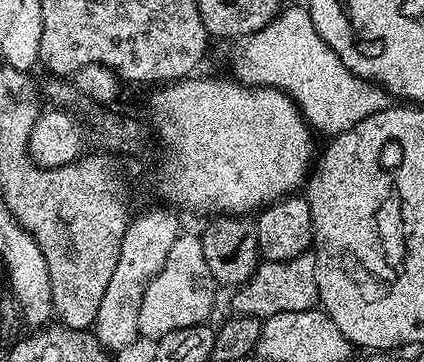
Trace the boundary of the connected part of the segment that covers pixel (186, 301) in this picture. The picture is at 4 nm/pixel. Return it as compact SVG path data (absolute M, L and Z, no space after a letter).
M180 232L179 238L169 247L165 267L153 275L153 283L145 287L145 299L141 299L141 315L137 315L139 337L158 339L169 335L169 331L181 331L181 327L193 327L208 320L215 305L217 286L213 275L209 275L209 263L205 263L203 238L198 232Z

